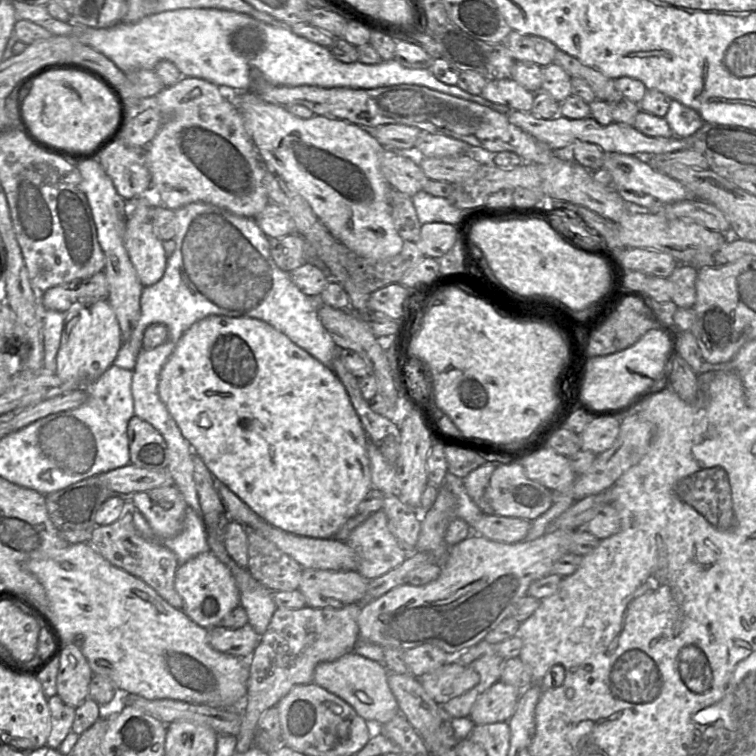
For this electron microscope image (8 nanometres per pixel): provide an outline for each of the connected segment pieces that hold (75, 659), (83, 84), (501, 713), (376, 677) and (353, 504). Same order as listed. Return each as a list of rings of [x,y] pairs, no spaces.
[[[65,644],[57,673],[57,695],[65,704],[77,708],[89,697],[92,677],[93,672],[79,647]]]
[[[52,70],[37,78],[23,102],[23,115],[40,142],[80,155],[90,154],[109,139],[120,121],[117,101],[106,86],[87,74],[68,70]]]
[[[499,680],[477,697],[469,718],[475,725],[508,722],[516,710],[519,696],[517,688]]]
[[[354,651],[334,660],[320,662],[314,669],[313,682],[343,699],[357,714],[372,723],[374,731],[398,714],[397,701],[388,685],[388,669],[383,662],[377,662]]]
[[[210,315],[187,329],[162,368],[158,392],[161,401],[212,476],[226,485],[249,508],[270,525],[299,536],[328,539],[358,513],[358,505],[372,488],[367,433],[354,409],[346,388],[334,371],[292,342],[270,324],[248,317]]]

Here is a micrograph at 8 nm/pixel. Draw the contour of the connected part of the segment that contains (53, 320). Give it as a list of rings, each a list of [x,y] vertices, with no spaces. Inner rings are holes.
[[[56,310],[45,311],[43,329],[44,359],[43,368],[47,373],[55,374],[56,356],[60,346],[65,313]]]

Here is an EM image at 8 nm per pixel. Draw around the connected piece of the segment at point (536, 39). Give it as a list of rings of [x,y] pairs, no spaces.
[[[512,30],[503,44],[515,61],[533,62],[541,67],[554,62],[558,47],[547,38]]]

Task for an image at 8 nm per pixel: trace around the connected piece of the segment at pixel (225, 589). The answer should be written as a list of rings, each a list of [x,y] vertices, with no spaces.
[[[211,551],[201,553],[180,565],[175,573],[174,587],[183,600],[182,610],[197,625],[210,629],[240,605],[240,592],[229,568]]]

